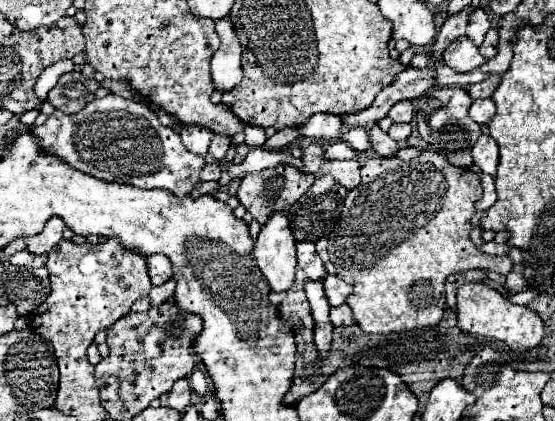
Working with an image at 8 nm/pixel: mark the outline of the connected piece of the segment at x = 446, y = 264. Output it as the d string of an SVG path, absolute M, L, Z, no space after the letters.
M424 151L420 157L412 159L412 161L400 161L398 157L394 159L372 159L372 161L366 161L364 167L362 167L362 183L352 189L344 201L344 209L342 209L342 215L336 223L336 227L332 229L330 233L330 247L328 247L328 253L330 253L330 261L336 265L336 275L350 283L354 287L352 295L346 299L346 303L350 305L352 309L352 315L354 315L354 321L356 325L360 325L360 329L364 333L404 333L404 331L410 331L410 329L420 329L420 327L430 327L430 325L436 325L442 315L444 315L444 309L446 309L446 299L444 299L444 281L448 275L452 273L462 273L462 271L468 271L468 269L484 269L484 271L496 271L500 275L508 275L510 269L512 269L512 259L510 257L494 257L494 255L484 255L480 253L480 249L472 243L470 239L470 219L474 217L476 209L474 209L474 203L481 198L483 189L480 185L480 179L476 173L472 173L470 169L462 169L462 167L454 167L448 163L448 159L444 155L438 155L434 151Z

